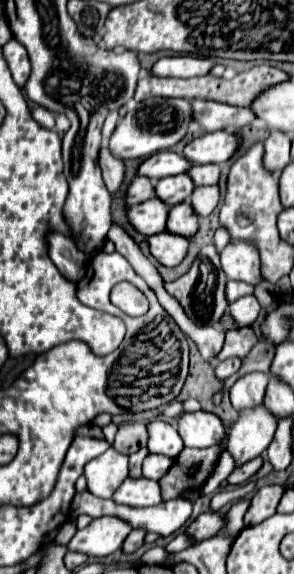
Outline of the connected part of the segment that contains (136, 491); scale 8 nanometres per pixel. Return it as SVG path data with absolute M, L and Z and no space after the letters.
M127 478L113 494L113 500L117 504L135 506L135 508L157 506L157 504L161 504L159 484L155 480L147 480L147 478L139 478L139 480Z

